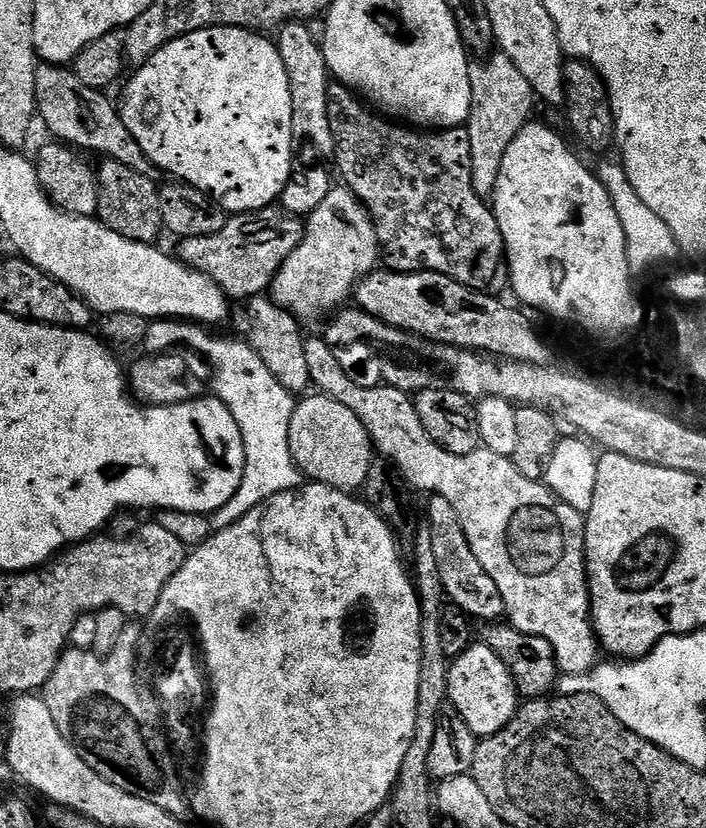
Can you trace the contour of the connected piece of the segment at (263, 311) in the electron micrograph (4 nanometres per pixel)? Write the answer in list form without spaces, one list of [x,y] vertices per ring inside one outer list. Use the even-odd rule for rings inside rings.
[[[271,295],[253,296],[247,301],[246,308],[252,315],[252,325],[248,328],[247,343],[266,362],[266,370],[286,386],[286,390],[293,394],[304,394],[309,391],[312,379],[310,369],[306,363],[306,346],[304,341],[306,333],[303,332],[301,321],[291,316],[287,310],[278,306]],[[308,388],[308,389],[307,389]]]

